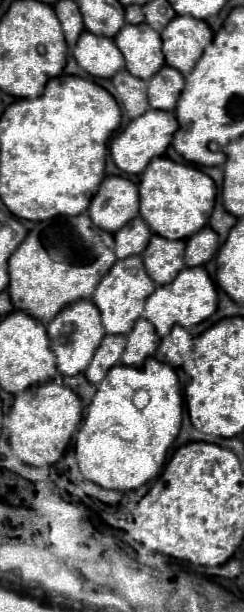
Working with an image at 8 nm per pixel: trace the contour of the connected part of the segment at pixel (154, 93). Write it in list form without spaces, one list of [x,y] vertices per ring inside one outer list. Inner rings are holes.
[[[164,65],[154,77],[148,79],[148,101],[152,109],[174,111],[178,95],[184,87],[184,75]]]

